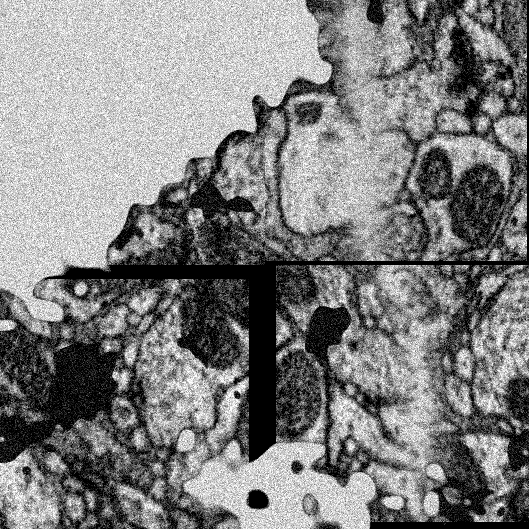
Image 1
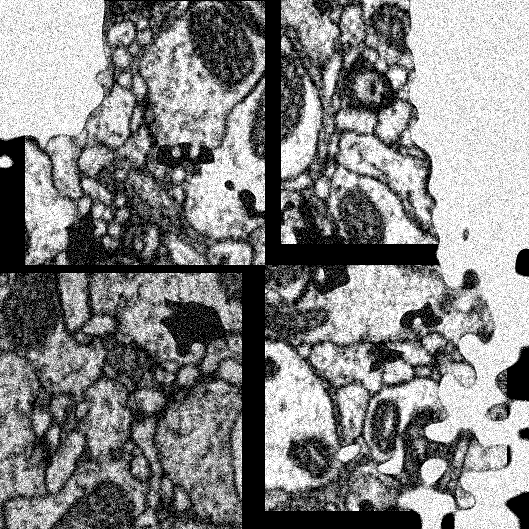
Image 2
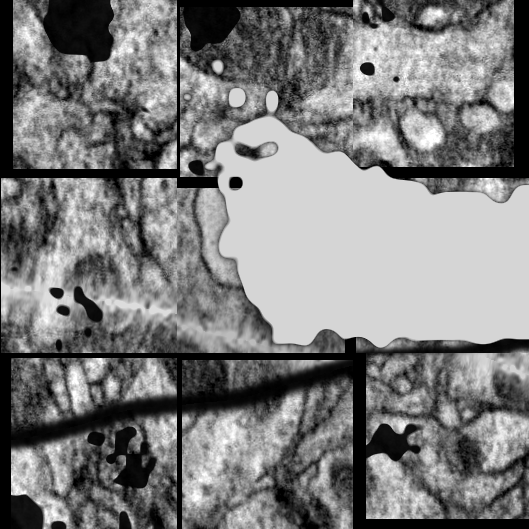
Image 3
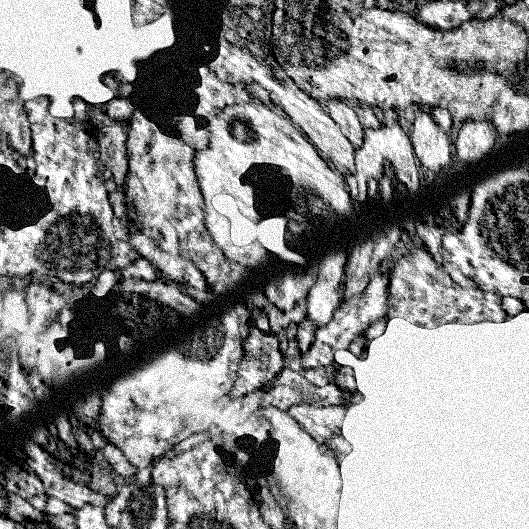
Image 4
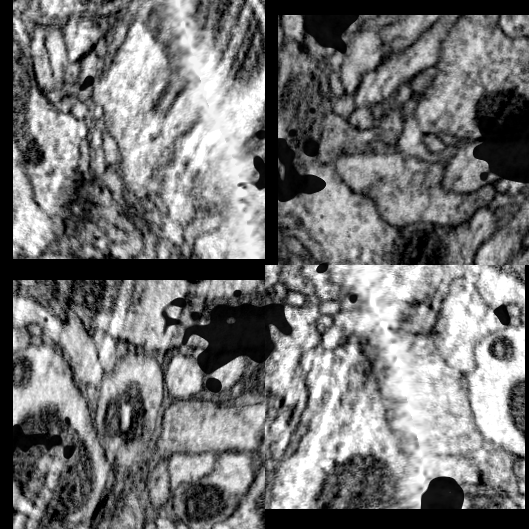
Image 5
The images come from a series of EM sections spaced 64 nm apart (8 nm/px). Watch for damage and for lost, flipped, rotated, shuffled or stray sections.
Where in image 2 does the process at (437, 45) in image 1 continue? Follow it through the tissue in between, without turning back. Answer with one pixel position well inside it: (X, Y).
(358, 364)

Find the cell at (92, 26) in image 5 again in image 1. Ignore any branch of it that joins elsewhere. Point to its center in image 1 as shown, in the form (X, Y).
(115, 324)

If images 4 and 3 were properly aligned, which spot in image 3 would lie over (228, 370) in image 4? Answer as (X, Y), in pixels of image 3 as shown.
(293, 405)

